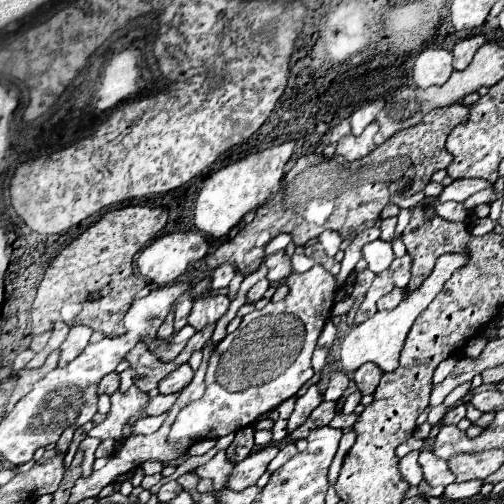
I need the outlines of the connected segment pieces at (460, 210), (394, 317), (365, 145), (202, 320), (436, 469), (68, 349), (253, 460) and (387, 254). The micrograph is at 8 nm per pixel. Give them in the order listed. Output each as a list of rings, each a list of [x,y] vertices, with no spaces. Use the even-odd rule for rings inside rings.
[[[438,196],[432,198],[432,204],[430,204],[436,214],[440,218],[446,218],[446,220],[462,220],[462,222],[468,222],[470,220],[470,214],[468,210],[464,210],[464,206],[460,202],[440,202]]]
[[[444,254],[436,260],[436,266],[432,270],[432,274],[422,282],[422,286],[418,290],[414,290],[408,298],[404,298],[394,310],[386,310],[386,312],[376,312],[374,318],[362,322],[360,326],[354,326],[342,346],[340,346],[340,358],[338,358],[338,368],[346,374],[356,372],[362,364],[366,362],[374,362],[382,372],[392,372],[398,368],[398,358],[400,358],[400,350],[404,346],[404,340],[416,320],[416,316],[428,308],[428,304],[436,298],[436,294],[442,290],[444,282],[452,276],[454,270],[458,270],[460,266],[466,264],[466,254]]]
[[[370,124],[360,136],[344,136],[338,144],[336,144],[336,154],[342,156],[346,162],[354,162],[354,160],[362,160],[364,156],[368,156],[376,144],[374,144],[374,134],[378,132],[378,124]]]
[[[216,294],[204,300],[196,300],[192,306],[192,312],[188,316],[188,324],[196,330],[206,328],[206,324],[216,324],[226,312],[228,312],[230,300],[224,294]]]
[[[422,450],[418,462],[424,470],[424,480],[430,486],[448,486],[454,482],[454,474],[448,470],[448,464],[442,458],[434,456],[432,450]]]
[[[72,326],[66,342],[60,346],[62,356],[60,356],[58,366],[66,366],[68,362],[72,362],[88,346],[90,336],[92,336],[92,328],[88,328],[88,326]]]
[[[266,446],[254,454],[250,454],[246,460],[238,462],[234,466],[234,470],[228,476],[228,488],[234,492],[240,492],[252,484],[256,484],[256,480],[266,472],[270,460],[278,454],[276,446]]]
[[[374,240],[368,242],[362,248],[362,258],[368,262],[368,268],[372,272],[382,272],[390,266],[390,262],[394,260],[394,252],[392,252],[392,244],[384,242],[384,240]]]

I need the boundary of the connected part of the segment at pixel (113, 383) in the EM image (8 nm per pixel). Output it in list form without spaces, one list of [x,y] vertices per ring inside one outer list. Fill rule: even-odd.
[[[110,372],[110,374],[106,374],[106,376],[102,378],[102,382],[98,384],[98,394],[108,394],[108,396],[112,396],[112,394],[118,390],[118,386],[120,386],[120,376],[118,376],[116,372]]]

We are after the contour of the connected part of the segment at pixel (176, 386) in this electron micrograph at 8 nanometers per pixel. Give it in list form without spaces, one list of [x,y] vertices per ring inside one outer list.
[[[182,364],[180,368],[176,368],[174,372],[170,372],[164,380],[160,380],[158,384],[158,390],[160,394],[176,394],[180,392],[184,386],[188,386],[188,382],[192,380],[194,372],[188,364]]]

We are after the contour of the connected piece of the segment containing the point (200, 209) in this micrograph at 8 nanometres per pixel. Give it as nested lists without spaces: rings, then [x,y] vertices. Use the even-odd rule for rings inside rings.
[[[294,142],[272,146],[262,152],[250,154],[234,164],[228,164],[218,172],[214,172],[210,178],[206,178],[202,190],[198,192],[196,208],[194,208],[196,228],[214,238],[222,238],[230,232],[230,228],[234,228],[244,218],[246,212],[266,204],[266,200],[278,190],[282,182],[284,166],[292,156],[292,150],[294,150]]]

